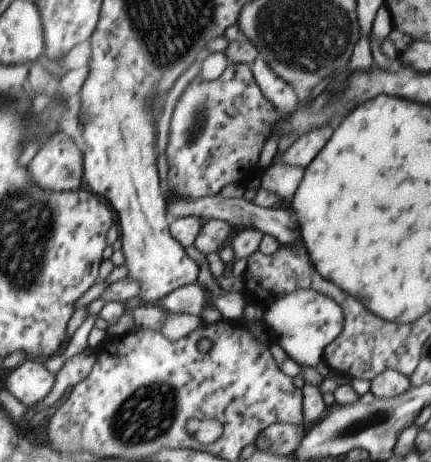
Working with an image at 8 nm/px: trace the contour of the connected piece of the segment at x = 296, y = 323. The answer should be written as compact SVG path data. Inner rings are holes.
M298 289L271 302L265 313L265 330L282 350L302 367L315 367L323 361L324 348L340 334L343 314L340 306L320 292Z

